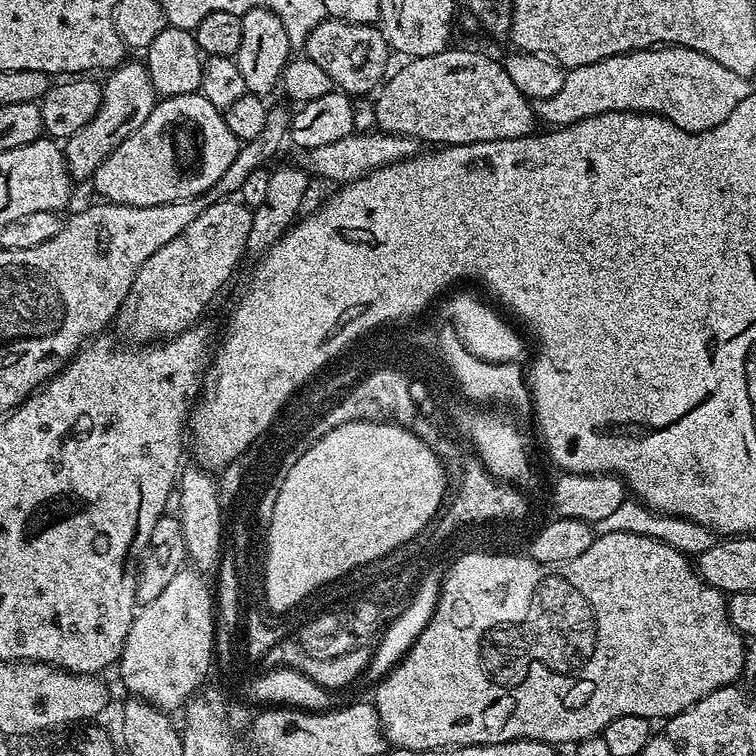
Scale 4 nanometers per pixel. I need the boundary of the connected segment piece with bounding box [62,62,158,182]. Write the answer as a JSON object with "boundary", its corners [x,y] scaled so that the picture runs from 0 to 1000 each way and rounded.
{"boundary":[[[165,82],[157,90],[147,91],[140,104],[143,107],[136,107],[135,111],[138,123],[135,136],[130,140],[130,151],[124,151],[124,156],[119,156],[119,161],[114,161],[108,172],[91,180],[82,190],[85,208],[90,216],[90,229],[101,241],[122,235],[131,217],[193,161],[209,134],[204,108],[198,108],[194,83]]]}

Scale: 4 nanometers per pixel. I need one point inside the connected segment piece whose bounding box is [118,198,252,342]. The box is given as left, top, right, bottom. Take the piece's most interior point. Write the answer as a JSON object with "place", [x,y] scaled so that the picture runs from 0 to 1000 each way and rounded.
{"place":[231,377]}

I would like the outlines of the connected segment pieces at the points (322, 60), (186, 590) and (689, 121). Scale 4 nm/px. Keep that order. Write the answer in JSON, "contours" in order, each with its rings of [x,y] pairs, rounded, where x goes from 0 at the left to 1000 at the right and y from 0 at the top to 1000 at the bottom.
{"contours":[[[[438,24],[427,26],[425,32],[415,34],[399,69],[403,75],[431,93],[431,98],[448,120],[467,130],[483,128],[484,122],[496,123],[516,95],[513,49],[501,36],[489,32],[464,32],[456,26]]],[[[246,749],[229,767],[204,791],[204,796],[189,800],[175,819],[164,858],[156,874],[159,899],[171,910],[176,922],[194,926],[209,937],[218,939],[237,938],[259,919],[262,911],[271,903],[275,888],[283,878],[283,858],[286,856],[286,817],[283,808],[283,778],[274,772],[271,758],[258,750]]],[[[869,61],[825,69],[820,74],[796,77],[791,82],[780,82],[780,87],[753,90],[746,97],[743,119],[721,132],[708,134],[710,155],[725,167],[745,167],[770,161],[782,153],[803,148],[864,148],[866,153],[878,153],[892,167],[909,175],[933,175],[966,156],[971,151],[971,140],[981,135],[981,130],[996,126],[991,102],[971,98],[971,93],[960,93],[951,82],[944,82],[934,71],[923,66],[913,66],[898,61]]]]}

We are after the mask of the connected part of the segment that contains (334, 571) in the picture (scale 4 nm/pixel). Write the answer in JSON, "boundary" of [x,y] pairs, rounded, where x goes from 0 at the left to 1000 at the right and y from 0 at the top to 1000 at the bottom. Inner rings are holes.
{"boundary":[[[474,556],[463,557],[460,561],[452,561],[446,566],[439,566],[427,573],[389,611],[384,627],[378,627],[378,638],[373,638],[373,648],[368,648],[368,664],[362,664],[362,680],[360,689],[354,692],[354,706],[352,718],[354,718],[354,731],[349,735],[349,782],[347,783],[348,798],[360,794],[365,804],[381,804],[386,794],[397,794],[407,778],[418,778],[423,767],[434,767],[434,762],[450,762],[455,751],[466,751],[466,746],[476,746],[476,741],[492,741],[492,735],[503,735],[503,730],[513,730],[519,720],[529,720],[534,709],[545,709],[566,683],[571,683],[571,672],[577,672],[577,661],[582,661],[582,619],[577,619],[577,607],[571,599],[571,591],[567,590],[565,581],[557,579],[549,571],[541,571],[529,561],[520,558],[504,558],[500,556]]]}

